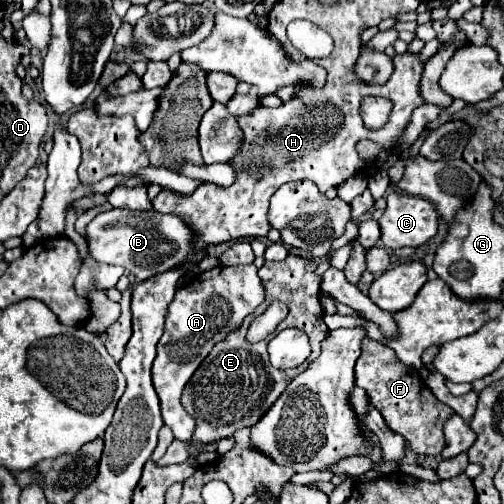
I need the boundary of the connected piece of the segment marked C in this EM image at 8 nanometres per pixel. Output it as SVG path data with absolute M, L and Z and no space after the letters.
M391 192L387 194L387 208L379 226L385 248L417 248L437 234L437 212L425 198Z

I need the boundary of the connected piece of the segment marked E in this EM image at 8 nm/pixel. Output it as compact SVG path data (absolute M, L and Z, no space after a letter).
M259 312L245 318L243 326L229 338L213 346L209 356L201 362L183 392L183 408L197 420L197 432L193 442L213 442L225 436L233 436L239 428L251 428L283 394L291 382L291 374L275 370L267 356L267 342L275 334L269 335L259 344L249 344L245 340L251 320Z

